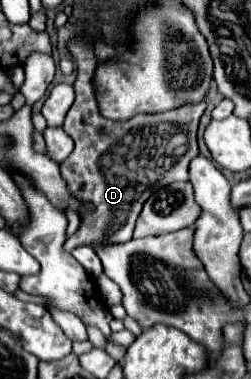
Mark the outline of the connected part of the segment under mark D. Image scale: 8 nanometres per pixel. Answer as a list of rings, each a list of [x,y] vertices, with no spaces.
[[[83,35],[71,37],[67,49],[77,61],[77,79],[73,85],[75,101],[65,117],[63,129],[75,141],[75,149],[61,165],[61,175],[69,193],[81,203],[91,203],[95,211],[81,219],[79,229],[67,239],[65,251],[73,251],[79,245],[95,249],[99,245],[125,243],[133,237],[135,221],[149,195],[165,185],[189,179],[189,163],[199,155],[197,125],[207,105],[201,101],[167,113],[135,115],[131,121],[105,119],[99,113],[91,85],[97,67],[91,41]]]

